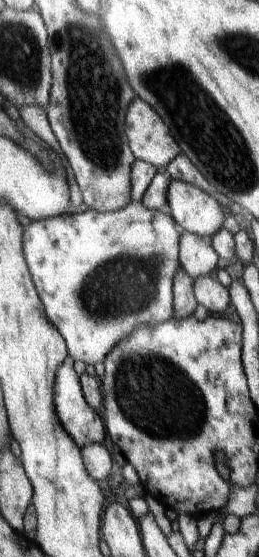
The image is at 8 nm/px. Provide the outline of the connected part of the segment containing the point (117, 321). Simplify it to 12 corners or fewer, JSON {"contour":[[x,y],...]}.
{"contour":[[72,209],[24,227],[69,357],[174,316],[168,209]]}

